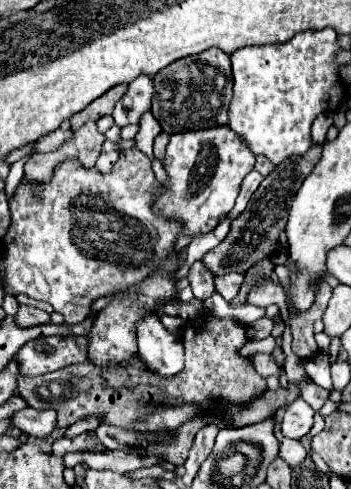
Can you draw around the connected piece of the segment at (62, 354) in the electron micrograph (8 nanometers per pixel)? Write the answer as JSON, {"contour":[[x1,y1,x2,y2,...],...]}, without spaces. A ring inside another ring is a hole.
{"contour":[[49,336,37,338,25,344,21,352,17,352,17,362,21,374,27,378,35,378,47,372,55,372,75,362,87,362,89,340,85,336]]}

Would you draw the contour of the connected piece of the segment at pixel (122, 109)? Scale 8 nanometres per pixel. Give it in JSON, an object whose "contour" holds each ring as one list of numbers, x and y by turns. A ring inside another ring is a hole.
{"contour":[[137,76,131,84,125,96,115,104,115,110,111,116,115,118,117,126,137,124,143,112,151,108,151,96,153,96,153,80,149,76]]}

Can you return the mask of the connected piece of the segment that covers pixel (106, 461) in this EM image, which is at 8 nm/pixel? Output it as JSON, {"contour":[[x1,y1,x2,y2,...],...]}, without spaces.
{"contour":[[111,450,105,454,95,454,95,452,71,452,65,454,65,468,74,468,75,464,87,464,93,470,115,470,115,472,129,472,135,468,143,466,155,466,161,460,155,456,137,456,137,454,127,454,123,450]]}

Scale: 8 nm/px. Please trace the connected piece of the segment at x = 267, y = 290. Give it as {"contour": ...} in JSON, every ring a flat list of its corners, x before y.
{"contour":[[265,282,265,284,259,284,257,288,253,288,253,292,249,294,249,304,255,304,255,306,271,306,271,304,277,304,281,308,281,312,285,312,285,292,279,284,273,284,273,282]]}

